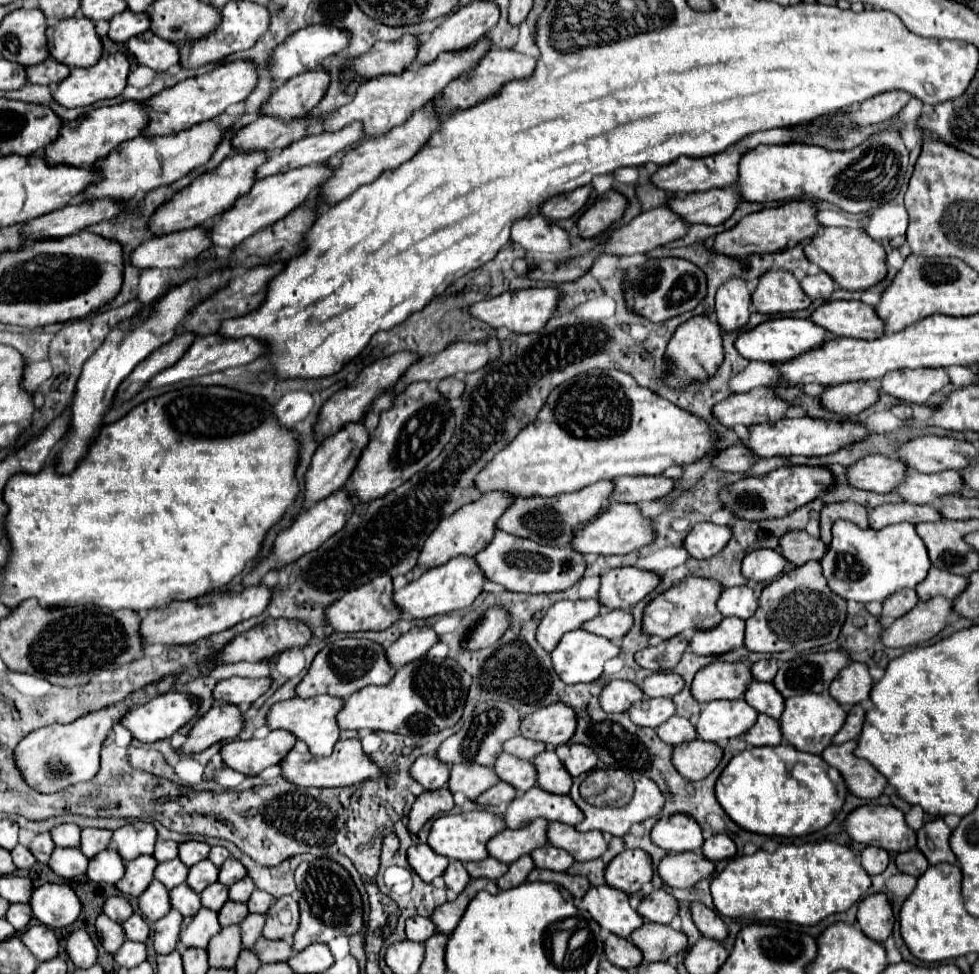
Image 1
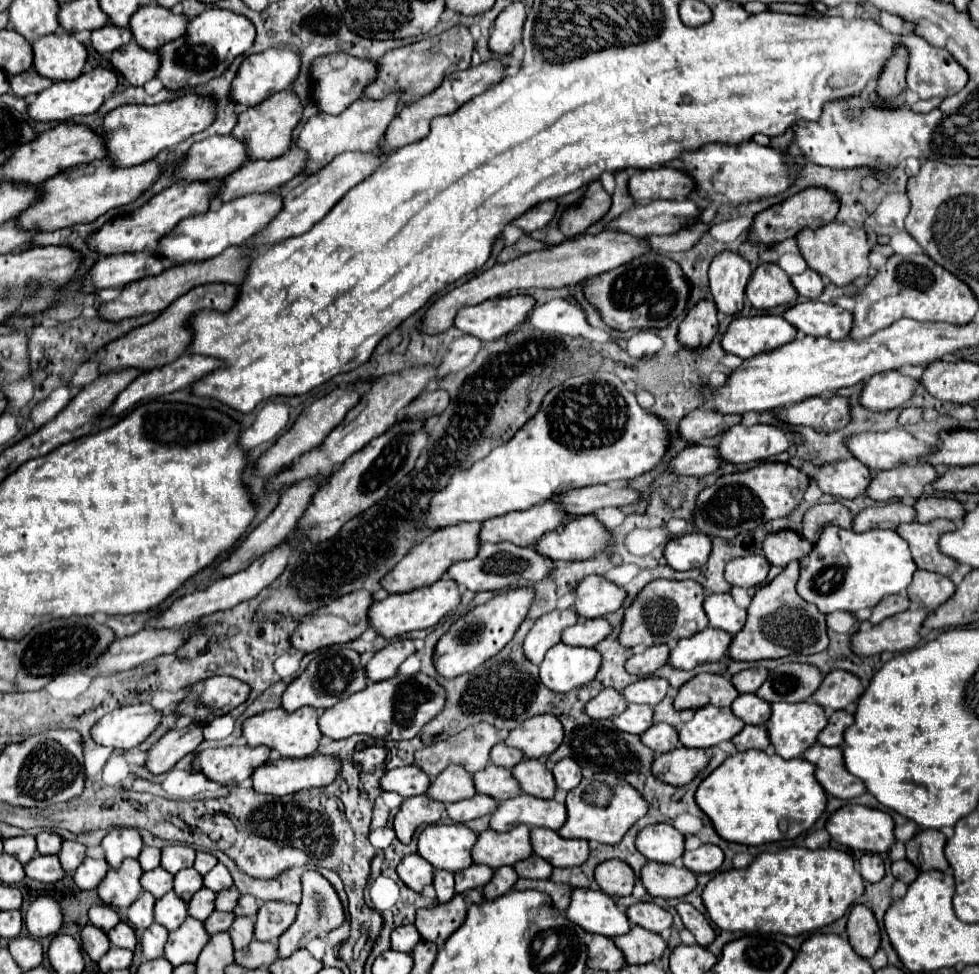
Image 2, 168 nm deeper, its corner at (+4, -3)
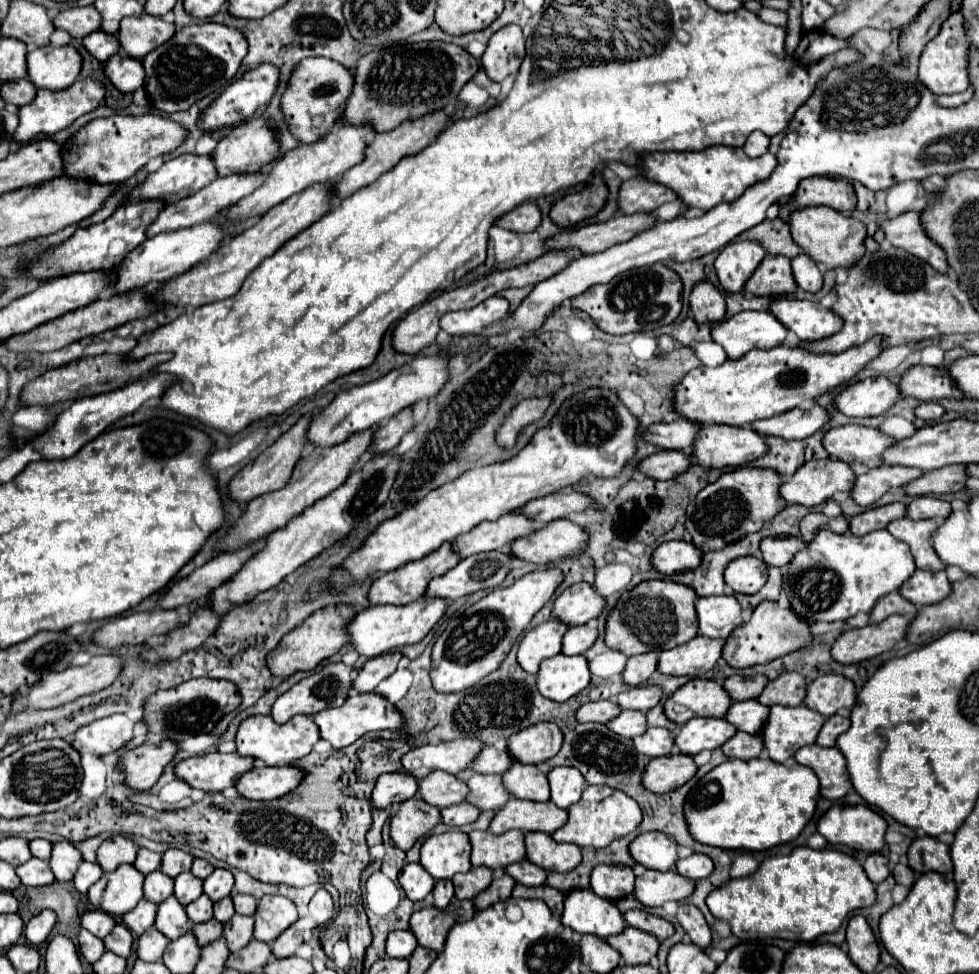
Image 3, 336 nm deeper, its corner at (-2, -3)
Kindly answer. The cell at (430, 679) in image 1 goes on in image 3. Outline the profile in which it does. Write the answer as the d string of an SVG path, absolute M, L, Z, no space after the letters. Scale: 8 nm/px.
M367 692L367 694L351 694L343 706L315 714L315 724L319 726L321 738L329 740L333 744L333 748L345 748L367 732L401 730L407 722L403 720L403 714L395 708L395 704L391 704L385 696L375 694L375 692Z

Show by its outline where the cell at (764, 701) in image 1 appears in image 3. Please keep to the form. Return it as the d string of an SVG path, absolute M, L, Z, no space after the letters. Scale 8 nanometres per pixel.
M747 700L747 702L733 702L733 706L727 712L727 720L737 726L741 732L749 734L761 734L763 724L767 722L769 708L763 706L759 700Z

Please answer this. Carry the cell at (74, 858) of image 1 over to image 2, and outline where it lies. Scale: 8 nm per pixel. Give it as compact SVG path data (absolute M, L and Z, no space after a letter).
M37 856L31 862L27 862L23 868L25 868L27 878L33 878L33 880L45 882L45 884L59 882L65 876L65 872L61 872L61 866L55 856Z

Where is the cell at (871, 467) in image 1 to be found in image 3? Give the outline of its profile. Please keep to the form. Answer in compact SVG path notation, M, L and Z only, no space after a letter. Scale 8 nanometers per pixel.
M827 458L827 460L813 460L803 464L791 478L787 478L781 486L781 496L787 504L803 504L803 506L817 506L825 500L834 499L843 502L850 496L853 486L855 486L855 472L847 462L841 462L837 458Z

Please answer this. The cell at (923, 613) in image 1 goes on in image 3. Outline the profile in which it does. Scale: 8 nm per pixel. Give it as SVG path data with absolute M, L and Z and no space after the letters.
M860 612L847 623L857 630L843 632L831 650L833 658L841 664L857 664L891 650L905 638L909 628L909 620L901 614L893 614L879 624L869 624L869 614Z

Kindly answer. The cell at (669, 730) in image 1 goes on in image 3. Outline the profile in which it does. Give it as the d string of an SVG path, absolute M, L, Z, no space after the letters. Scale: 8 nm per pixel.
M649 728L645 734L637 736L633 742L641 754L651 756L651 758L667 756L675 752L675 740L671 732L667 732L665 728Z

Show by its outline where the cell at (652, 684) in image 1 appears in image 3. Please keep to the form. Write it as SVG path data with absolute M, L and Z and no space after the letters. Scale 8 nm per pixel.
M641 684L641 686L635 686L635 688L629 688L627 692L619 694L619 706L623 710L627 708L633 708L633 710L641 710L641 712L647 712L651 710L651 706L657 706L659 700L663 696L663 688L661 686L655 686L655 684Z

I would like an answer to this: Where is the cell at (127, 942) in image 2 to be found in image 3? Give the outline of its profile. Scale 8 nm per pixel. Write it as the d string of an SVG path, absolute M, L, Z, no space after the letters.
M117 924L117 926L103 938L103 942L105 942L105 948L107 948L107 950L111 950L111 952L123 956L123 958L129 958L131 948L133 948L133 936L131 936L131 932L127 930L127 926L123 926L123 924Z

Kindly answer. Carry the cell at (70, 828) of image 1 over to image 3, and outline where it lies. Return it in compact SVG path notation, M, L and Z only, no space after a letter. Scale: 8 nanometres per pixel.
M35 838L29 842L29 848L31 848L31 854L35 858L41 858L41 860L49 860L51 858L51 850L53 850L53 844L49 840L43 840L43 838Z

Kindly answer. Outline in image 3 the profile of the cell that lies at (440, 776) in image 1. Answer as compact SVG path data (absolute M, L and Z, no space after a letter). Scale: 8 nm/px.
M391 772L381 774L377 778L375 790L373 790L373 806L375 808L387 808L395 802L405 802L413 798L419 790L419 780L407 772Z

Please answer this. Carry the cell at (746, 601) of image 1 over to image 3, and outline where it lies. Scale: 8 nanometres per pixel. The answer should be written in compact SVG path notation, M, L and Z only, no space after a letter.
M705 596L697 600L699 634L709 638L727 638L735 628L745 624L741 606L735 596Z

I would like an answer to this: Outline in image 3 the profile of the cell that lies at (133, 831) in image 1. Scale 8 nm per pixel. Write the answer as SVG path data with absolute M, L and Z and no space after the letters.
M111 836L97 850L97 862L105 872L117 870L121 864L133 864L137 856L137 844L129 836Z

